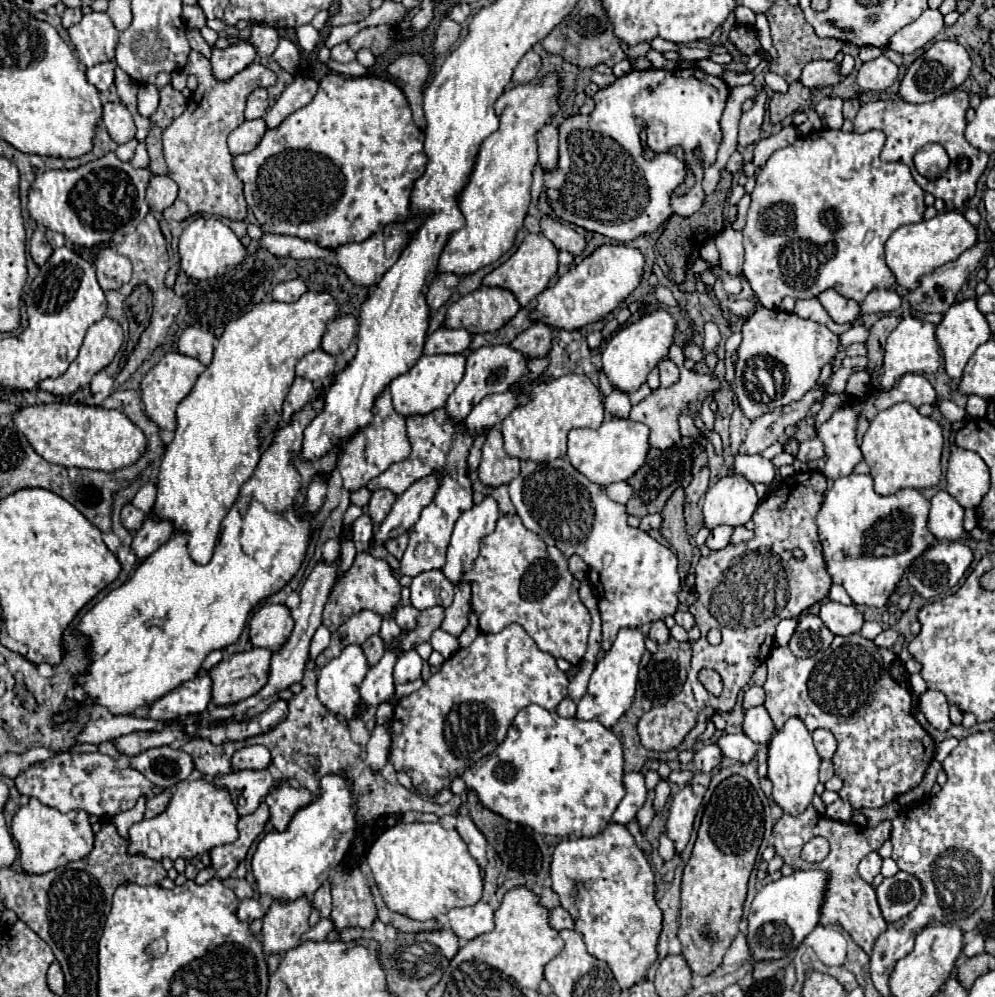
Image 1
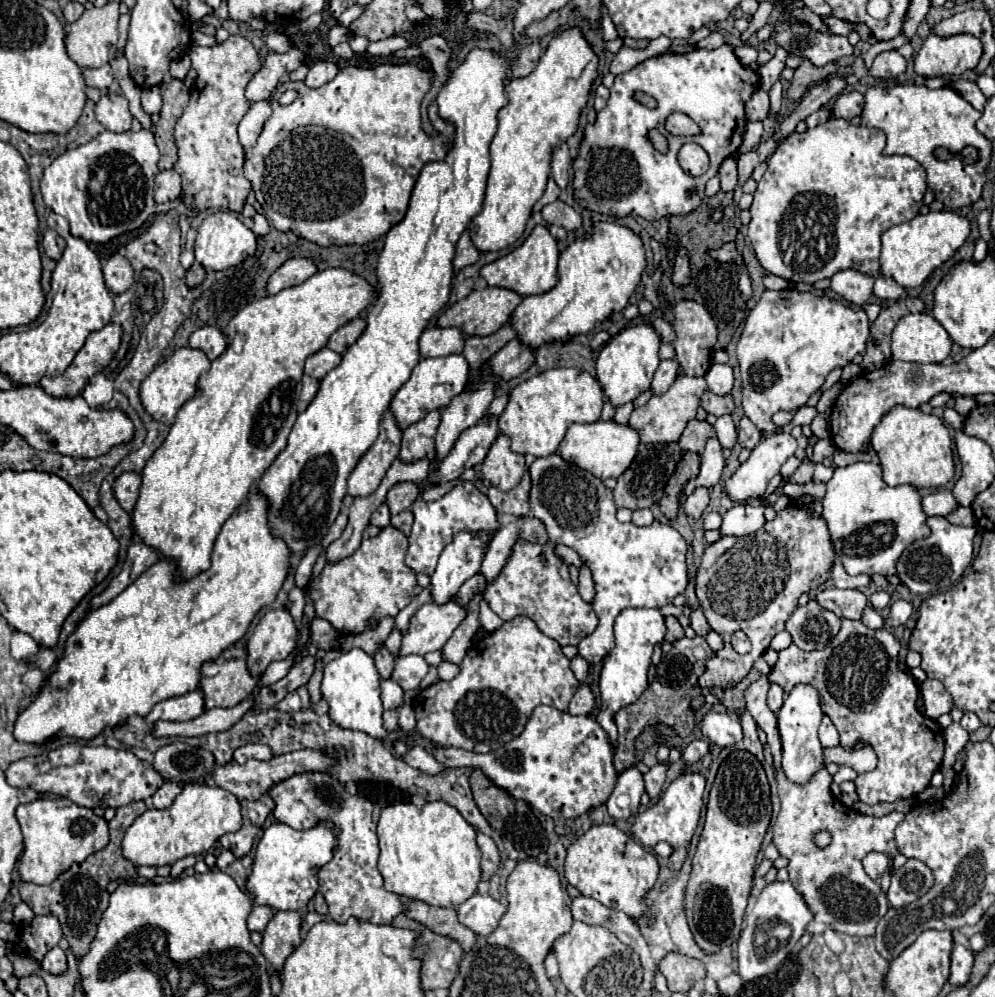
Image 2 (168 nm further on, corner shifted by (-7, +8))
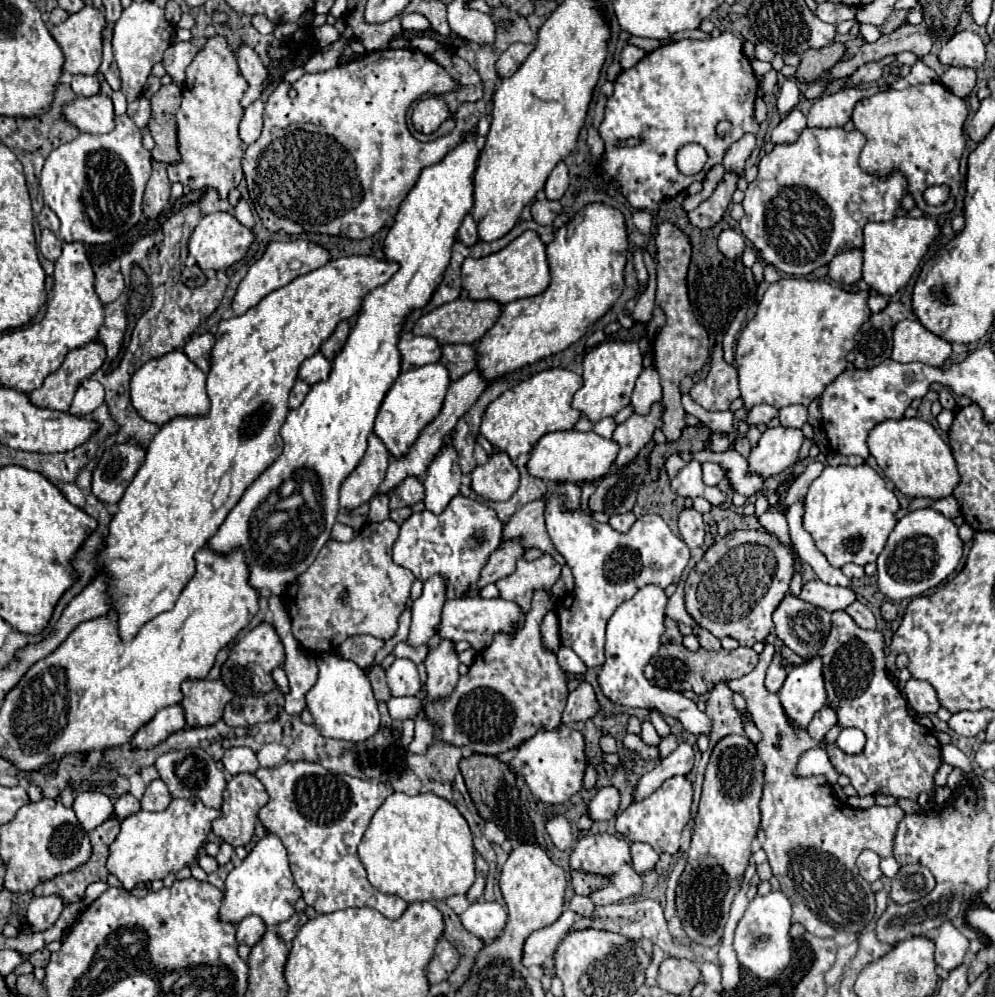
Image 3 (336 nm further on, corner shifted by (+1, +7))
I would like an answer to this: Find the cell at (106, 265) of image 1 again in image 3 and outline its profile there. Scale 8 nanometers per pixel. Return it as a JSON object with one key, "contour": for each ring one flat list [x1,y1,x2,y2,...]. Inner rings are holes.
{"contour":[[100,265,96,271,96,295,100,297,102,303,110,303,118,299,118,295,124,289,124,277,120,271,112,271,108,265]]}

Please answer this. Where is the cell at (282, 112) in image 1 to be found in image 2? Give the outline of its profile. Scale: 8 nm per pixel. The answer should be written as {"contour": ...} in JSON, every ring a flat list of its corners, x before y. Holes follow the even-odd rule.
{"contour":[[316,62,308,76,306,76,306,86,308,88,320,88,322,84,326,84,328,80,332,80,338,74,338,66,334,62]]}

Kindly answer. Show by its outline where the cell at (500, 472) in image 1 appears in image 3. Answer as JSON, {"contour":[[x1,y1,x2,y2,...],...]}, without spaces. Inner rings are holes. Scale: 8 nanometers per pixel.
{"contour":[[496,451,484,465,474,467,472,471,472,489,476,495,490,501,506,501,518,489,518,469,504,451]]}

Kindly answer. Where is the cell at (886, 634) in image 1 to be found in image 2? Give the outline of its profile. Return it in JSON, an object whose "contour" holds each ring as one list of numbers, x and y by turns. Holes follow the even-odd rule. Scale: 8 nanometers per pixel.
{"contour":[[896,600,892,602,890,610,888,610,888,618,886,618,886,626,888,628,896,628,900,624,906,624,906,620,912,614,912,604,906,600]]}

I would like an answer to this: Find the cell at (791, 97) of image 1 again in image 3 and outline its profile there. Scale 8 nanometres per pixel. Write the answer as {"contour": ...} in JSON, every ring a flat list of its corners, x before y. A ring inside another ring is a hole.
{"contour":[[832,43,822,49,810,49,804,51,800,57,800,65,796,71,798,83,812,83,820,79,824,73,828,73,844,55,842,43]]}

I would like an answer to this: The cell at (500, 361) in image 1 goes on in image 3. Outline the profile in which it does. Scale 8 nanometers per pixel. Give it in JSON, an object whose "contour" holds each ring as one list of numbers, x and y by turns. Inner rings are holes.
{"contour":[[450,435,444,437,444,445,440,447,440,453,430,461,428,473,424,479,424,505,432,513,442,513,444,507,450,503,450,499,460,489,460,465,456,457,456,449,452,449]]}

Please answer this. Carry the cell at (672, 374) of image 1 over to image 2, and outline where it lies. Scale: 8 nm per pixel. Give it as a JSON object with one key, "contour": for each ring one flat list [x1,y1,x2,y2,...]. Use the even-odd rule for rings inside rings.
{"contour":[[662,360,658,370,654,372,654,380,652,380,652,394,664,394,670,384,676,380,678,376,678,368,676,368,676,362,674,360]]}

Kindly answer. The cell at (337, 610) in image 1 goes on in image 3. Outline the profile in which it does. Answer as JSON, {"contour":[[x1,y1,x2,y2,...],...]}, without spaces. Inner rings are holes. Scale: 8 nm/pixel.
{"contour":[[386,519,382,523,370,523,348,543,328,541,320,549,316,561,288,587,284,601,290,611,294,637,312,655,336,653,338,645,352,635,374,635,386,641,396,633,398,615,404,611,406,599,410,597,410,587,416,579,408,569,392,561,392,545,398,537,398,531,400,527,392,519]]}

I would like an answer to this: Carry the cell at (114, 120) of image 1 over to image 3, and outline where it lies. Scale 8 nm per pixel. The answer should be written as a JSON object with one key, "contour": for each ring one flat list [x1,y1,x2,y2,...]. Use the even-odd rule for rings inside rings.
{"contour":[[104,93,92,97,78,97,66,105,64,117,82,133,110,133,114,129,112,99]]}

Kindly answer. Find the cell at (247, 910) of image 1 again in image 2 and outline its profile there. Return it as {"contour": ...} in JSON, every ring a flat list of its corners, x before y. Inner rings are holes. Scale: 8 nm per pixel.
{"contour":[[264,906,254,908,252,914,250,914,250,918,248,918,248,930,250,930,250,932,260,932,260,934,262,934,272,916,274,916,272,908,264,908]]}

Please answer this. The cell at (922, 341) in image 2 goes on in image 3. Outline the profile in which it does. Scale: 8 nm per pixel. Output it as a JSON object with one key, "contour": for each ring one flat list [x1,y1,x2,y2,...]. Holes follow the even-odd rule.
{"contour":[[904,319,894,327,892,359,898,363,920,361,940,367,952,353,948,341,930,333,918,319]]}

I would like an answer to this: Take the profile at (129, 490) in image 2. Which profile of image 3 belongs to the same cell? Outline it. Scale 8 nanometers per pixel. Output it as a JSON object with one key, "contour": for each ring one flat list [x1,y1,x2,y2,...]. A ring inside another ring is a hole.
{"contour":[[134,441,110,447,92,477,92,493,102,503,118,503,144,461,144,449]]}

